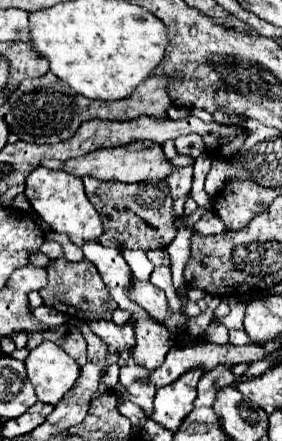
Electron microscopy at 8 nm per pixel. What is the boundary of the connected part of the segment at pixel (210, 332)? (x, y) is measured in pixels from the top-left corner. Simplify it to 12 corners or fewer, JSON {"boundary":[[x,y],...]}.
{"boundary":[[213,320],[206,340],[227,344],[227,328]]}

